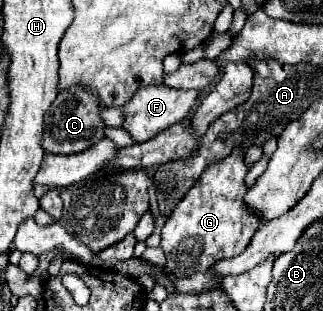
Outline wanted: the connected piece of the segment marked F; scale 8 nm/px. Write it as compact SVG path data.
M165 83L139 89L133 95L133 99L129 103L125 103L125 107L123 107L123 111L125 111L123 129L127 129L135 141L147 141L147 139L155 137L157 133L161 133L163 129L167 129L169 125L183 121L187 117L187 113L195 107L197 97L199 97L197 89L175 89L175 87L167 87Z

